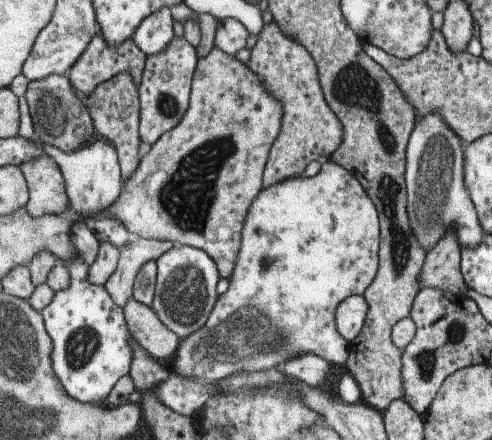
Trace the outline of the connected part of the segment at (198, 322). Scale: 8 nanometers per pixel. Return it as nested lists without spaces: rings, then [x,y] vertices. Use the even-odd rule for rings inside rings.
[[[188,245],[170,248],[164,256],[158,258],[156,264],[156,294],[151,308],[166,328],[172,330],[180,340],[186,340],[188,336],[204,328],[218,300],[220,276],[217,266],[204,250]]]

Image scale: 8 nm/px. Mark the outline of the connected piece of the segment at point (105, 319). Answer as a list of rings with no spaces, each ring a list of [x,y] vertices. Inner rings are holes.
[[[85,222],[72,224],[70,240],[78,252],[72,260],[62,263],[70,272],[70,286],[56,292],[52,302],[40,314],[52,342],[52,370],[64,392],[82,404],[95,402],[96,405],[104,402],[112,394],[112,388],[129,374],[132,363],[131,335],[123,308],[114,304],[105,286],[94,286],[88,282],[88,268],[96,260],[100,249],[90,225]]]

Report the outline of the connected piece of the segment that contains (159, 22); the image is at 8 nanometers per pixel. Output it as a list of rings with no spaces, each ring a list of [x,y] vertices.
[[[164,6],[142,20],[133,36],[133,42],[146,56],[166,50],[173,38],[172,7]]]

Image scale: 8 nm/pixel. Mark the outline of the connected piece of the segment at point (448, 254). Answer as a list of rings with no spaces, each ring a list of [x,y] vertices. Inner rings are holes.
[[[448,230],[444,238],[427,253],[426,262],[418,276],[420,289],[438,288],[451,294],[465,295],[467,285],[461,274],[461,249],[454,230]]]

